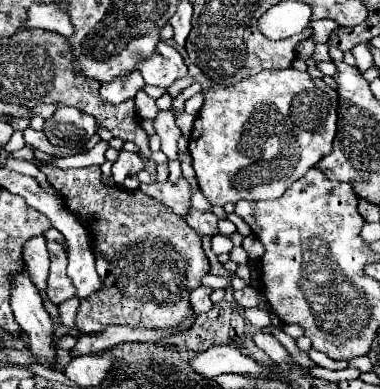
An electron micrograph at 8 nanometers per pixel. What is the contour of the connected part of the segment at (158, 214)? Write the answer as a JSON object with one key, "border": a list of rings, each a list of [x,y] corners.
{"border":[[[37,164],[37,168],[41,168],[51,186],[59,190],[65,200],[65,208],[73,212],[89,230],[97,270],[105,282],[105,288],[101,292],[95,292],[81,302],[81,308],[77,312],[77,328],[85,334],[91,334],[117,324],[137,328],[173,328],[185,322],[191,316],[189,292],[201,286],[201,278],[209,272],[209,260],[201,248],[201,236],[183,218],[173,214],[173,210],[153,200],[151,196],[141,194],[141,190],[125,192],[117,186],[105,186],[99,166],[61,170],[55,166]]]}

